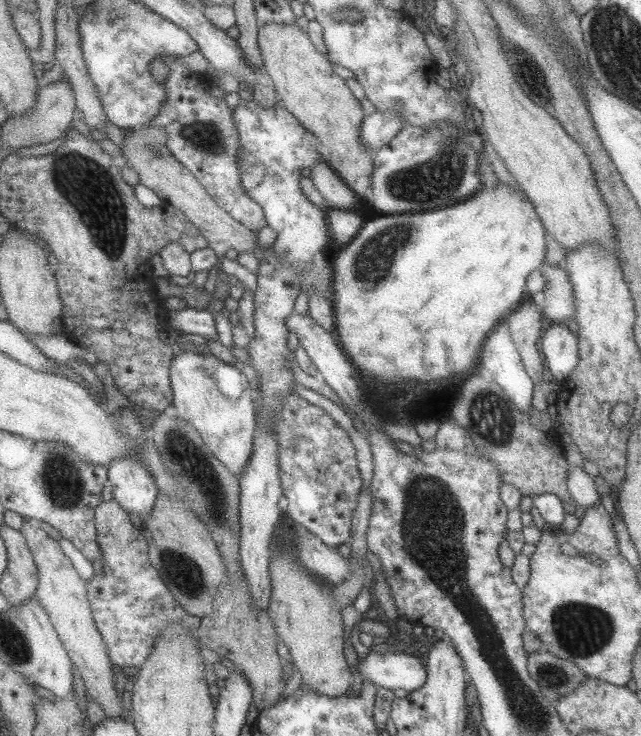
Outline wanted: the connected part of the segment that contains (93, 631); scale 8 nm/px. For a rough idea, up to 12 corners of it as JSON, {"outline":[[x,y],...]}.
{"outline":[[34,520],[19,530],[38,569],[35,595],[87,691],[120,719],[116,668],[87,580]]}

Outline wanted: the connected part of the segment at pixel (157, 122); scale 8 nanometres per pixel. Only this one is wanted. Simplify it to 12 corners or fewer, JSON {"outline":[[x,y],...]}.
{"outline":[[171,62],[160,114],[170,154],[234,221],[268,226],[240,185],[232,100]]}

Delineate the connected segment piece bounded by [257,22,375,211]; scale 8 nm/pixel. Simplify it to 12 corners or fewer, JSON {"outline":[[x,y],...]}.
{"outline":[[297,24],[257,43],[279,101],[368,211],[364,113]]}

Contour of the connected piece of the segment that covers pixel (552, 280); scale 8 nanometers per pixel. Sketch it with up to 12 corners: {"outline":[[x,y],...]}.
{"outline":[[563,262],[539,270],[546,280],[542,314],[568,323],[576,313]]}

